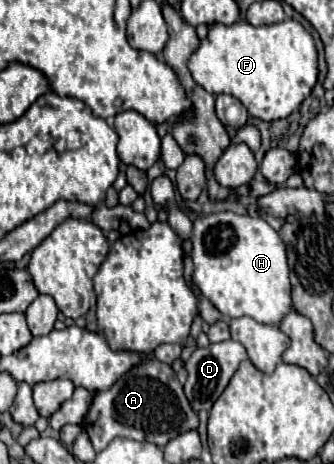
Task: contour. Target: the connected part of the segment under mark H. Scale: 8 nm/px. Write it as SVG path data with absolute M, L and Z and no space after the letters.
M232 211L224 213L212 213L202 215L194 221L192 227L192 263L194 273L192 281L200 287L204 297L212 301L212 305L224 315L224 317L242 317L248 315L258 323L266 325L278 325L286 313L292 311L292 299L290 299L290 279L288 279L288 261L286 261L286 247L280 235L266 223L262 217L250 217L250 215L236 215Z

